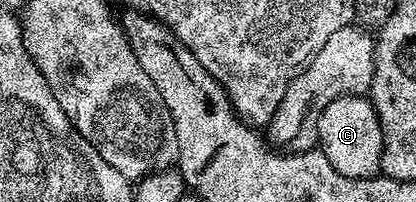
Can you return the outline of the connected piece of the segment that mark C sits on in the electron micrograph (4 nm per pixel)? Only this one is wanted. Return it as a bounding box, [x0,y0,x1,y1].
[316,94,385,178]

